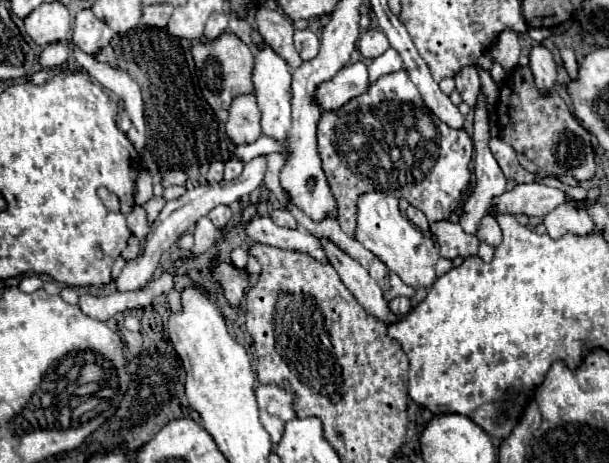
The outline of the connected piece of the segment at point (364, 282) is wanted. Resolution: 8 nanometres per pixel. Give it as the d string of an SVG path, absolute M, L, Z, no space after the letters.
M320 237L320 243L328 263L334 267L334 271L340 275L342 283L350 289L350 293L358 299L358 303L376 319L382 319L388 325L394 323L398 317L388 309L388 303L384 301L378 283L374 283L368 271L350 255L346 255L340 247L336 247L330 239Z

